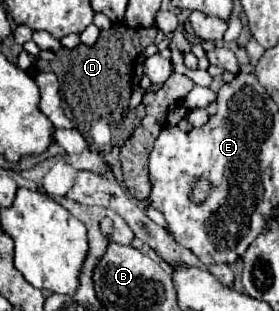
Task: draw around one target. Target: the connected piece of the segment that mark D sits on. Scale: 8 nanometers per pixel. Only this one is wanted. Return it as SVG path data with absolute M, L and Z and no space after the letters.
M117 22L109 30L101 30L99 40L91 47L79 44L73 50L61 48L49 64L45 64L42 59L37 61L36 68L39 72L51 71L57 74L60 95L64 104L71 108L71 116L73 116L71 120L91 148L97 148L91 136L91 128L97 122L109 124L113 134L113 140L111 140L113 144L123 144L139 126L143 116L137 114L135 110L127 112L127 102L133 90L131 70L137 56L139 56L139 50L133 44L131 30L123 22Z

